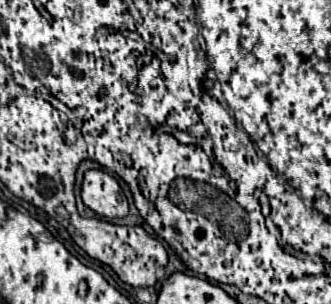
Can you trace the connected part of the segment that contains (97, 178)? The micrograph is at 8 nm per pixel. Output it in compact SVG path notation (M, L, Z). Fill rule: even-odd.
M88 170L82 180L82 202L104 218L122 218L128 214L128 200L120 194L120 186L114 176L108 176L104 170Z

